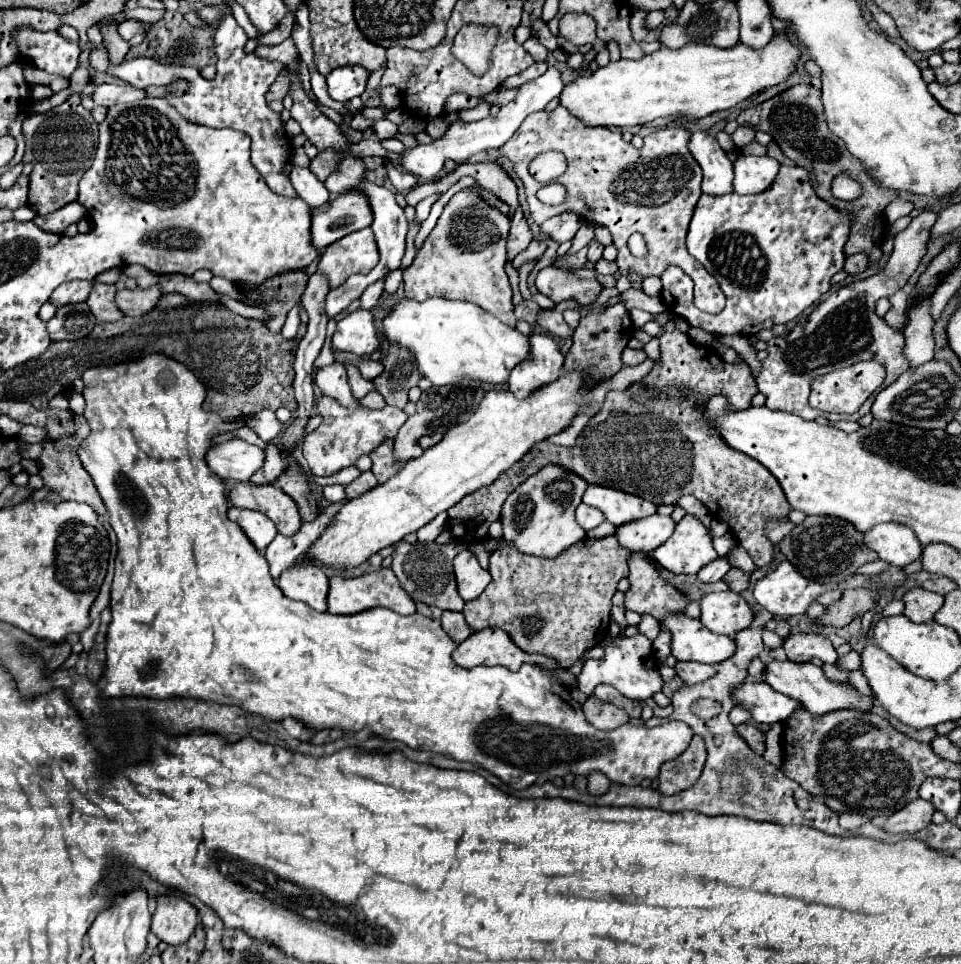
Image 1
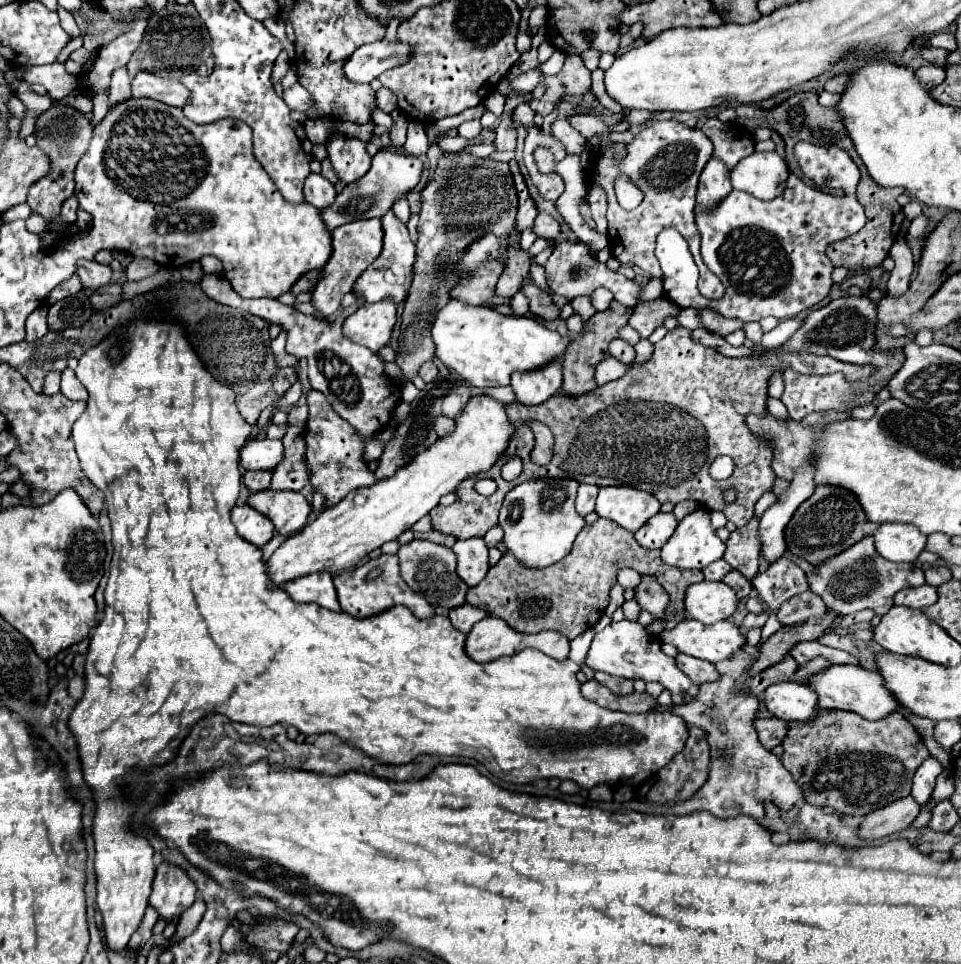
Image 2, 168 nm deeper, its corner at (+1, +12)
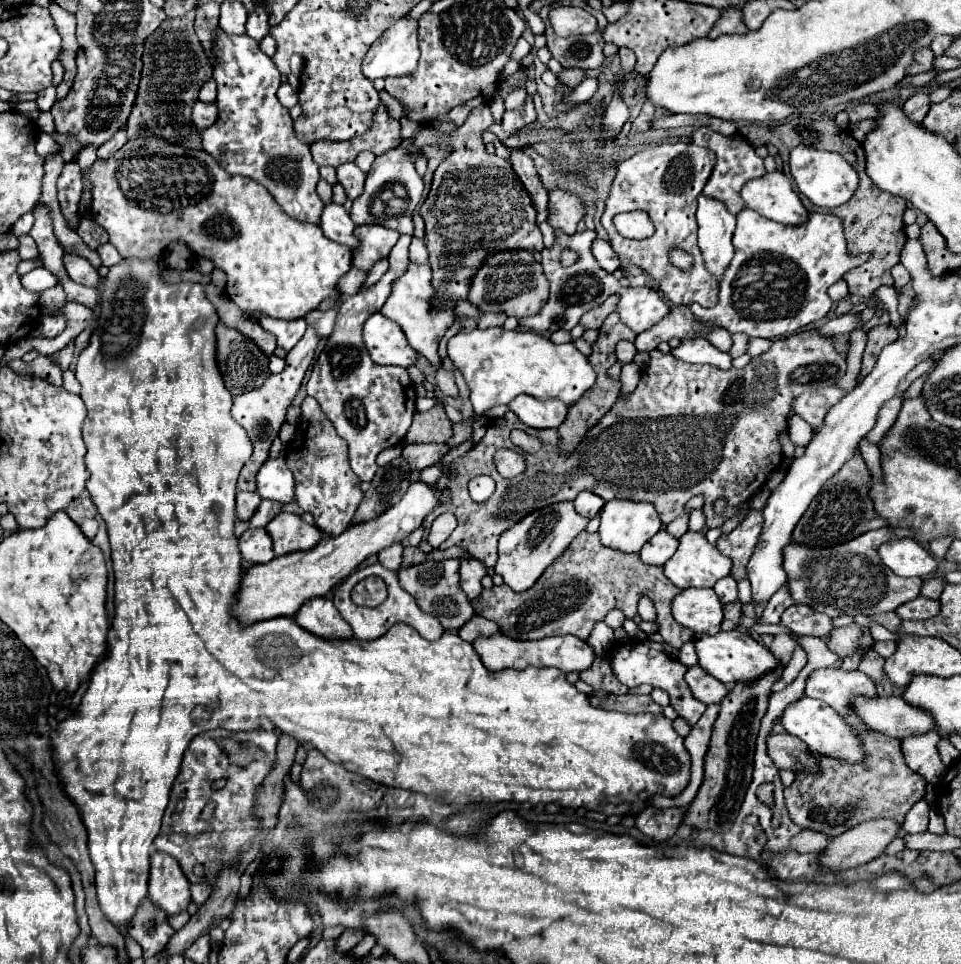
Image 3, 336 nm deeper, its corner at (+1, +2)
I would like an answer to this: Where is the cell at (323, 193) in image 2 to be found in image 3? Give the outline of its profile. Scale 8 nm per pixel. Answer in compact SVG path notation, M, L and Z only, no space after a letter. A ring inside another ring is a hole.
M326 204L322 218L320 218L320 228L326 238L348 246L350 250L358 250L358 238L354 236L354 222L350 214L344 210L340 204Z

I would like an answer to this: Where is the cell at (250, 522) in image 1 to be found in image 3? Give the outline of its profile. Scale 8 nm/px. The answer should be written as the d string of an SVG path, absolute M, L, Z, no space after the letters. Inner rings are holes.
M258 528L258 530L246 530L240 540L238 540L238 546L240 546L240 554L246 562L252 562L252 564L262 564L262 562L270 562L274 558L274 552L272 552L272 538L268 536L268 532L264 528Z

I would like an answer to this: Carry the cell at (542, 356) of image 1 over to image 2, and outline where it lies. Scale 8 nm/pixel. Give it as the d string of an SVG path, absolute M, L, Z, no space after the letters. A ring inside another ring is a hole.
M560 360L546 364L546 368L534 372L514 372L510 386L516 392L520 404L542 404L562 386Z

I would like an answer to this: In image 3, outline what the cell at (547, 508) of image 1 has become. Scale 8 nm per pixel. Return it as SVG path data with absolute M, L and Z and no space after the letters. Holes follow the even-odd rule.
M572 502L552 504L544 510L536 510L516 522L510 530L500 536L498 542L498 562L494 566L496 574L504 578L504 584L514 592L524 592L536 584L542 572L570 546L570 542L586 528L588 518L578 516Z

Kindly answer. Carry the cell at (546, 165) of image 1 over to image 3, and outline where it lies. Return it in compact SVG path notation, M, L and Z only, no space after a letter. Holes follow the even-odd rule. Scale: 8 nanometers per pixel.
M596 238L594 244L592 244L592 252L594 252L594 256L596 256L602 270L616 272L620 268L620 258L614 254L614 250L612 250L612 246L608 242Z

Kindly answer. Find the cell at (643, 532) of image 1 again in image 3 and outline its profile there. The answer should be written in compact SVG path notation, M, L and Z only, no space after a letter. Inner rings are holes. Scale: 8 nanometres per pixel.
M660 530L650 542L644 544L640 558L642 562L652 566L664 566L674 556L676 548L678 548L678 540L672 538L666 530Z

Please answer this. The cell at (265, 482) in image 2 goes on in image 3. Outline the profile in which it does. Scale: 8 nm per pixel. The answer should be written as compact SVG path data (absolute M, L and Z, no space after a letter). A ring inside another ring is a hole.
M238 492L236 494L236 518L242 522L250 520L254 510L258 508L260 500L262 498L258 496L258 492Z

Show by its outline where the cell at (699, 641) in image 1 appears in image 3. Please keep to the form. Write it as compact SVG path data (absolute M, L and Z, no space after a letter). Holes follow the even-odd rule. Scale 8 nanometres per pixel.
M718 632L716 636L702 636L694 640L696 644L696 652L698 652L698 664L712 674L714 678L718 678L720 682L728 684L728 682L754 682L760 676L776 670L780 666L780 662L774 658L774 654L762 646L760 642L756 642L748 632Z

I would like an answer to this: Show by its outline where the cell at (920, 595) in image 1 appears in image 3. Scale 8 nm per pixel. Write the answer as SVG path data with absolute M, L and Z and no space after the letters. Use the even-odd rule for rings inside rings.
M918 596L906 604L902 604L900 608L896 608L896 614L902 620L928 620L932 616L936 616L940 610L940 602L938 600L930 600L924 596Z

